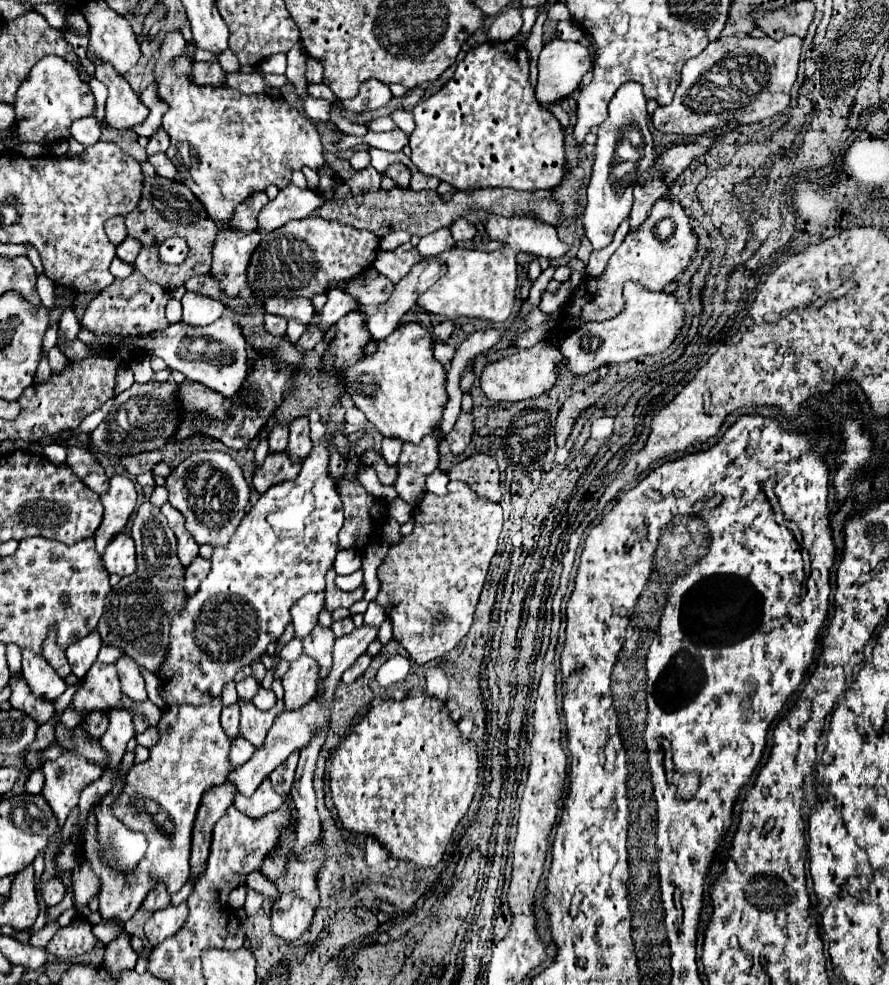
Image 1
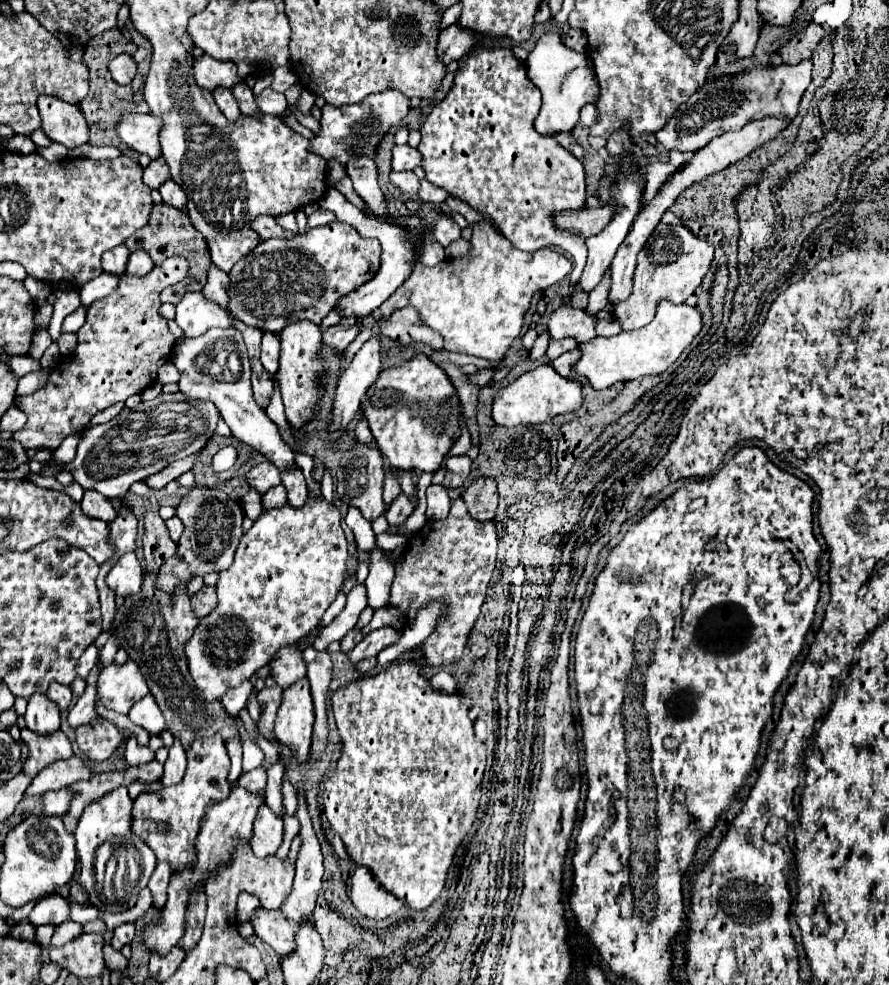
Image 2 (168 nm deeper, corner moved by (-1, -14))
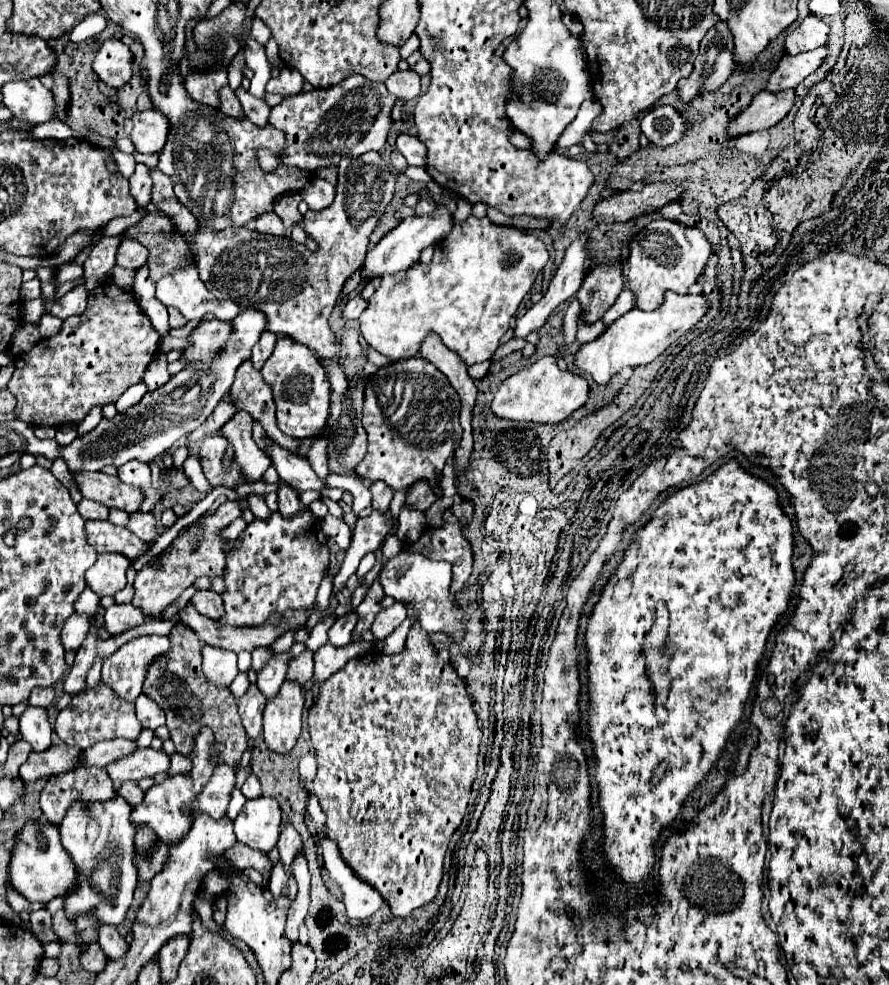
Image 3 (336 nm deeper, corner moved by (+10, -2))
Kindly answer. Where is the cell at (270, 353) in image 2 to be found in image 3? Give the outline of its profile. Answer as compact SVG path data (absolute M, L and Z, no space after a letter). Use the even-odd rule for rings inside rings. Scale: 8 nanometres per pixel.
M263 332L263 334L261 334L259 342L257 342L255 348L253 348L253 356L251 356L251 362L253 362L253 366L255 366L257 370L261 370L263 364L267 362L267 358L271 356L271 352L273 352L273 348L275 348L275 342L277 342L277 336L275 336L273 332Z

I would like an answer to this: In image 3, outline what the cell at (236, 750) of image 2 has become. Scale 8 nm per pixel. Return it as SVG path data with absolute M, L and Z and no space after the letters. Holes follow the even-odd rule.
M219 764L213 770L213 776L203 788L203 792L195 798L195 804L191 802L185 808L185 814L195 816L197 812L205 812L211 818L221 818L221 814L227 812L233 786L235 786L235 770Z

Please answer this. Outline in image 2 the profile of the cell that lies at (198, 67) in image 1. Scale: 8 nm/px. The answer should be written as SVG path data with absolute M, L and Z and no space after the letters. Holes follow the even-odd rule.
M220 88L220 90L214 90L214 92L212 92L212 96L214 96L216 104L220 106L222 114L224 114L228 120L236 120L236 118L240 116L238 104L236 104L236 100L234 100L234 96L232 96L232 92L230 92L228 88Z

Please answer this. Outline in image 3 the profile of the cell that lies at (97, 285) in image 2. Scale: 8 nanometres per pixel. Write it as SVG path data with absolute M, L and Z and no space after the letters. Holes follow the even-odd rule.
M64 263L58 267L54 284L58 285L64 282L78 281L83 278L83 268L79 264Z

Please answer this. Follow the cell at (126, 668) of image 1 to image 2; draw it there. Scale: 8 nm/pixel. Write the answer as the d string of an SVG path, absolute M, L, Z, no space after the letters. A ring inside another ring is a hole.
M148 694L148 696L144 696L140 702L136 702L136 704L132 706L132 710L128 712L128 718L130 718L134 724L138 724L138 726L142 726L144 730L148 730L150 736L158 736L158 734L166 728L164 716L162 716L158 704L154 702L152 694Z

